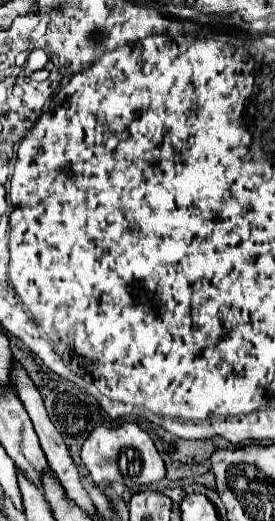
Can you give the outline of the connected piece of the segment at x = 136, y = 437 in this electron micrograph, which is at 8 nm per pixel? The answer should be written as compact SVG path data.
M123 424L119 428L105 428L97 426L91 436L85 440L81 448L81 460L87 466L93 482L99 484L111 484L121 482L129 486L129 490L135 494L141 490L141 486L159 482L165 478L165 462L159 456L151 436L141 430L137 424Z

